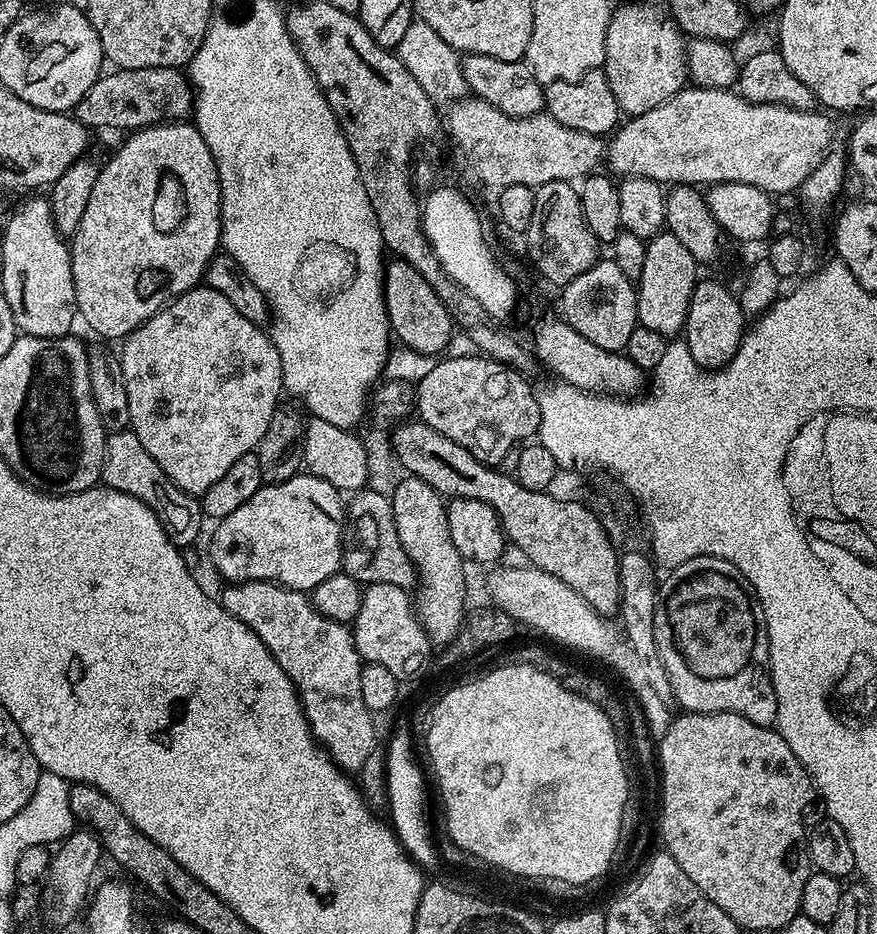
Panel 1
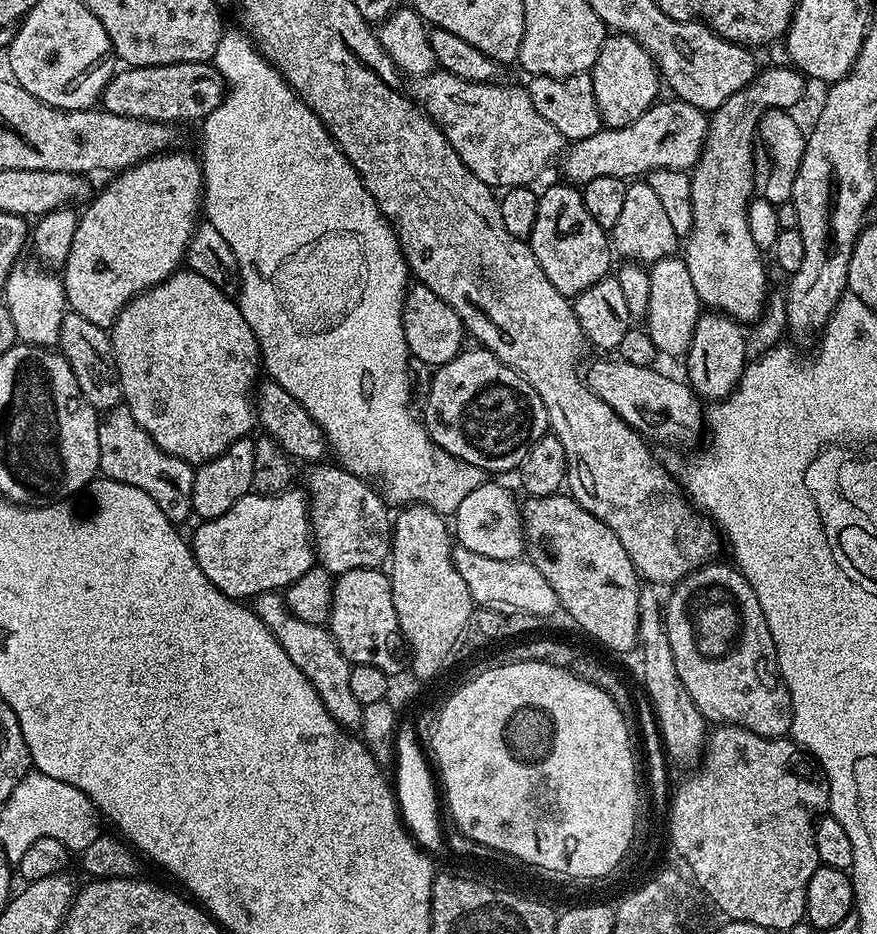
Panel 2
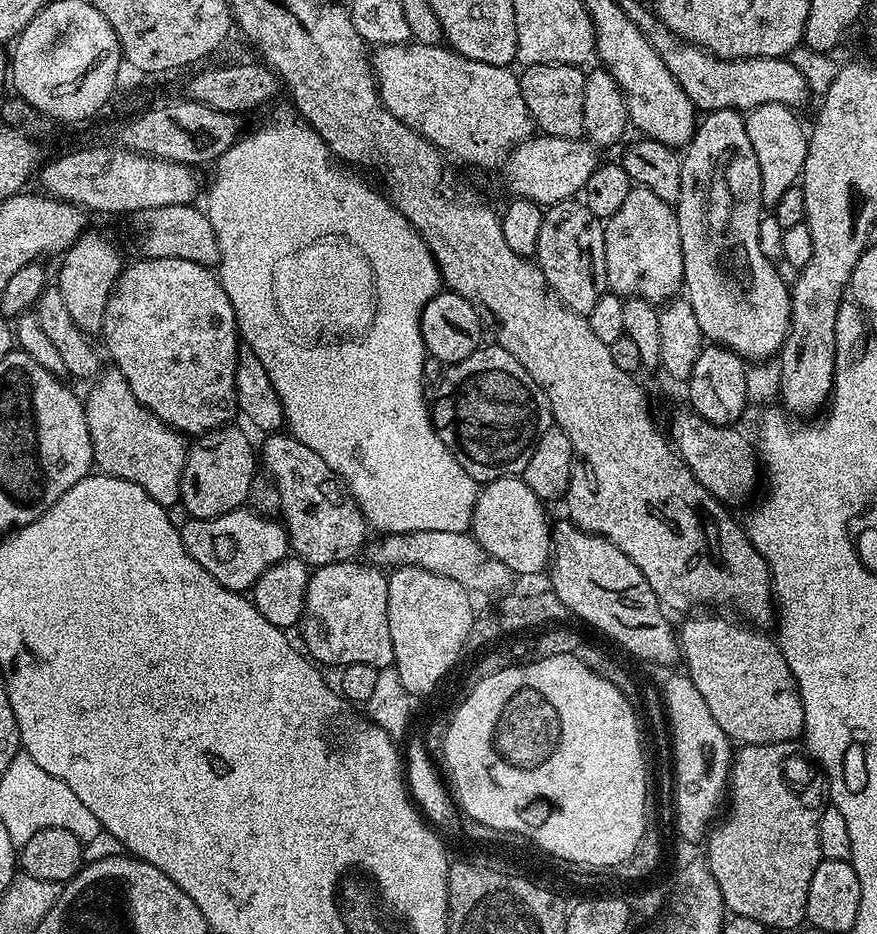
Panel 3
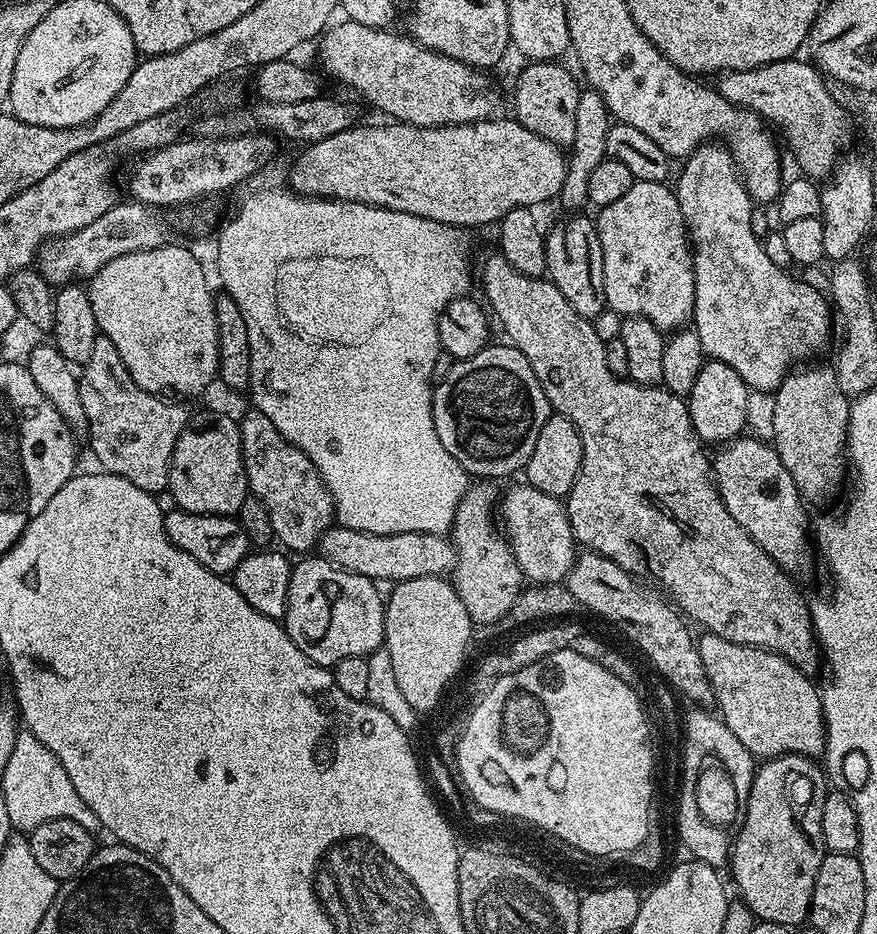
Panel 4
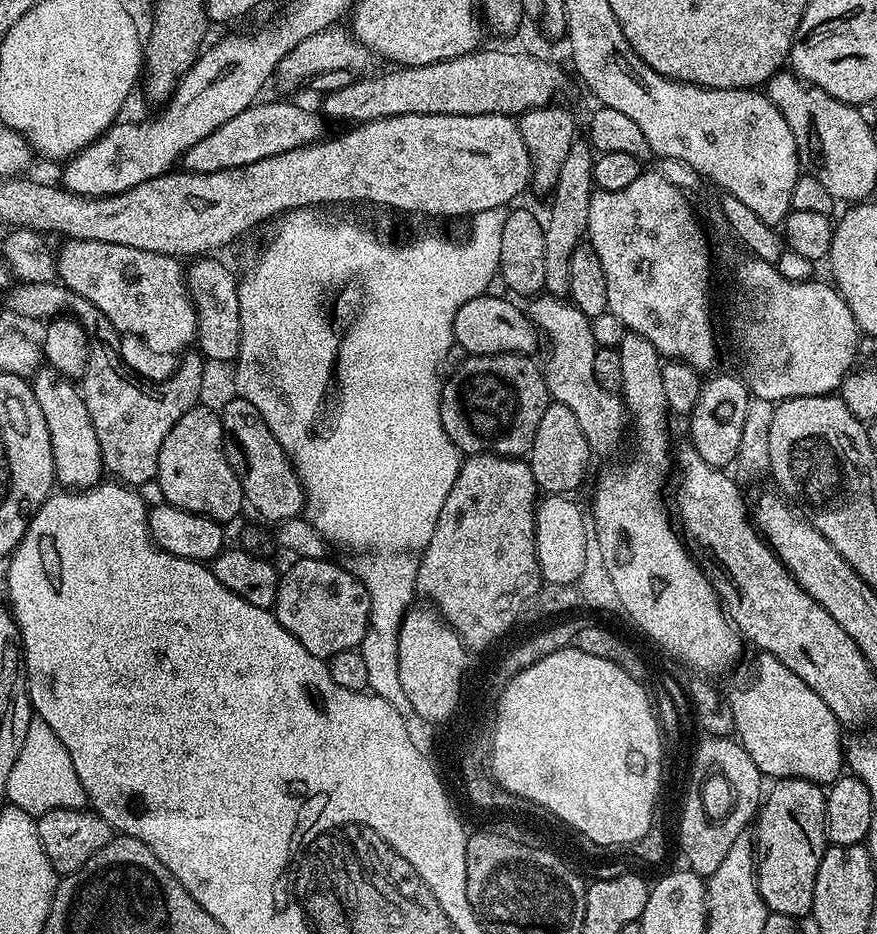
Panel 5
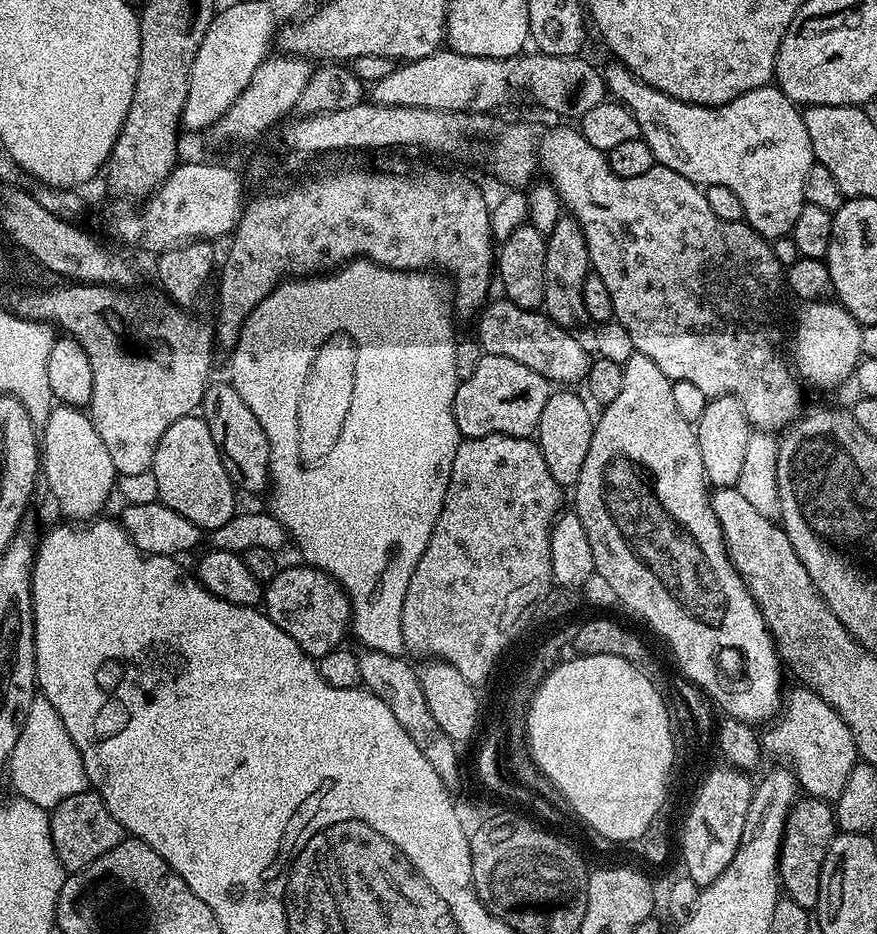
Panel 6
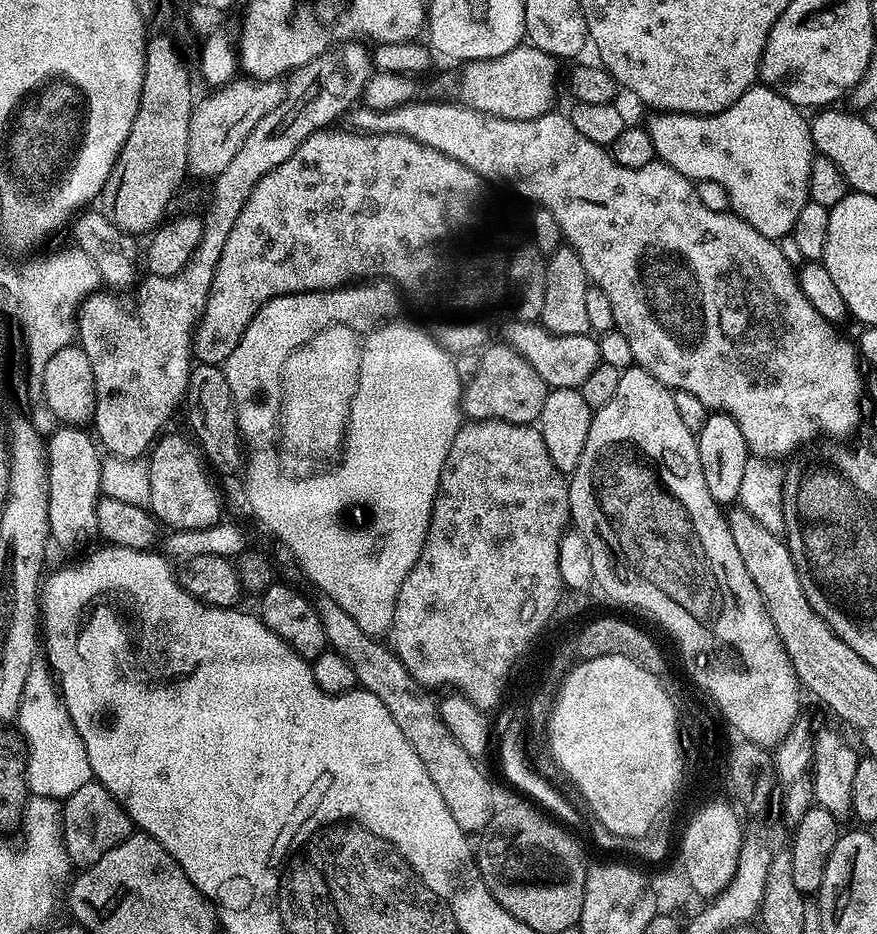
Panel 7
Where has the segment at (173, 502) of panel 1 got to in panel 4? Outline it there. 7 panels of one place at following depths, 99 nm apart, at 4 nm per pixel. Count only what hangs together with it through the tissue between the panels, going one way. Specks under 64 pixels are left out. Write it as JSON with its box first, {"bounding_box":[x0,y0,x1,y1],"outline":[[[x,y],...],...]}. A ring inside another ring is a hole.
{"bounding_box":[79,354,190,494],"outline":[[[93,354],[88,363],[83,365],[79,373],[80,393],[82,394],[82,410],[86,410],[88,426],[88,444],[96,455],[96,460],[103,471],[114,474],[118,478],[126,478],[126,482],[134,482],[138,490],[146,490],[157,494],[168,486],[168,475],[170,474],[170,458],[174,454],[174,446],[182,434],[182,430],[188,427],[190,415],[180,404],[171,404],[171,399],[155,392],[142,390],[130,378],[130,374],[123,366],[115,366],[111,355],[100,356]]]}

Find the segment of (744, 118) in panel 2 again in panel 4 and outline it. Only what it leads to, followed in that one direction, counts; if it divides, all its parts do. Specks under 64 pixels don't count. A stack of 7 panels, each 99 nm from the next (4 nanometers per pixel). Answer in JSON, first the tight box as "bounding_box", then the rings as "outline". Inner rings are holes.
{"bounding_box":[674,143,834,393],"outline":[[[723,143],[700,145],[683,164],[684,169],[674,183],[674,193],[691,243],[694,276],[691,323],[698,334],[698,342],[702,342],[702,350],[708,360],[726,362],[730,370],[738,370],[738,378],[746,382],[749,390],[775,393],[794,366],[815,357],[812,356],[815,352],[827,346],[834,317],[829,297],[823,291],[820,293],[814,285],[795,280],[791,271],[770,262],[761,237],[754,234],[753,198],[746,190],[731,152]]]}

